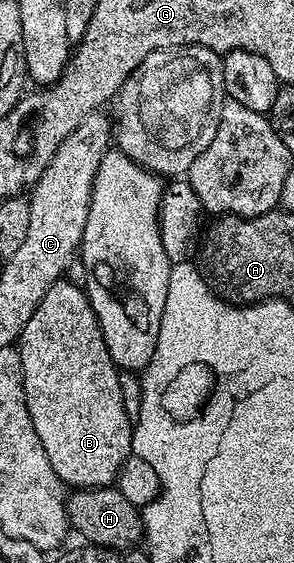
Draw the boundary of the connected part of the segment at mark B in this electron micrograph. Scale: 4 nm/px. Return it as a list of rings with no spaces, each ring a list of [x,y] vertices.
[[[54,283],[41,297],[41,305],[33,309],[29,325],[19,334],[17,350],[21,357],[21,373],[25,389],[25,405],[29,405],[29,417],[41,445],[45,445],[45,457],[53,465],[53,473],[71,489],[110,487],[118,480],[119,471],[132,454],[131,428],[122,400],[121,374],[109,357],[109,349],[103,340],[101,325],[87,299],[86,290],[75,283]]]

